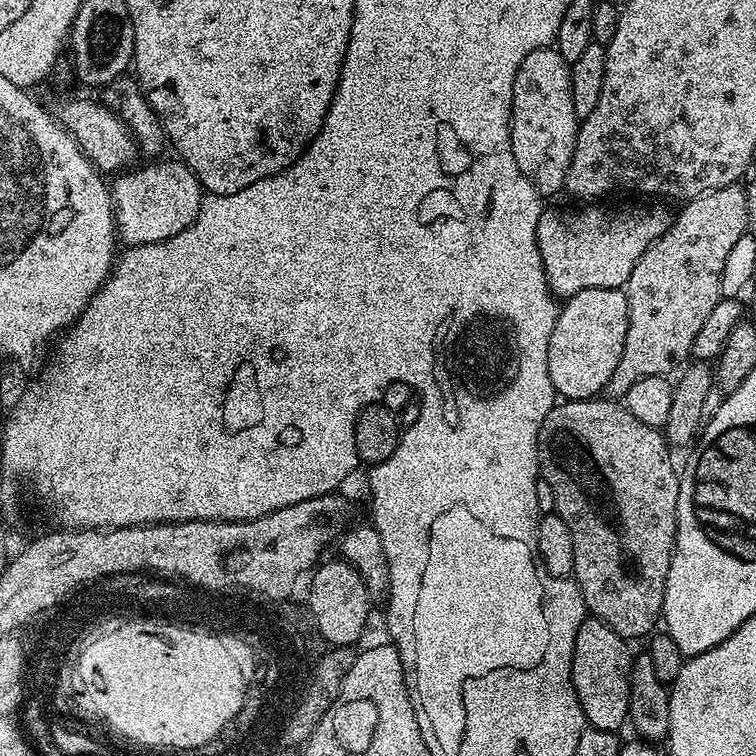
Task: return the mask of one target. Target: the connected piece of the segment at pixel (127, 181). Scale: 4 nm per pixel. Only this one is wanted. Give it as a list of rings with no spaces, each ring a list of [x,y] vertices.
[[[156,160],[144,168],[134,168],[121,173],[111,183],[112,208],[115,210],[117,237],[129,247],[150,245],[154,242],[165,241],[166,238],[180,234],[182,230],[193,224],[204,197],[200,180],[187,164],[181,160]]]

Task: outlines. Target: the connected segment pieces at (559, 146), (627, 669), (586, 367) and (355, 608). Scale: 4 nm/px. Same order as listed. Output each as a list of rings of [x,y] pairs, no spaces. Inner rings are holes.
[[[555,47],[539,48],[526,58],[522,58],[522,66],[518,66],[512,91],[512,149],[514,162],[518,162],[518,170],[530,183],[540,191],[541,197],[549,198],[564,187],[564,179],[570,170],[570,162],[576,149],[576,129],[578,121],[574,114],[574,98],[570,94],[570,64],[562,58]]]
[[[586,618],[576,635],[574,650],[572,651],[572,685],[578,694],[578,702],[584,711],[585,721],[591,727],[607,732],[619,733],[620,727],[628,720],[628,703],[630,702],[630,686],[632,685],[633,653],[628,653],[625,637],[610,626],[606,626],[604,620]]]
[[[587,288],[578,294],[567,297],[563,301],[562,307],[556,314],[556,325],[554,326],[554,334],[550,334],[550,350],[548,351],[548,369],[550,370],[550,382],[554,386],[557,397],[564,400],[590,400],[599,397],[605,391],[610,382],[610,378],[614,374],[614,370],[618,366],[618,358],[622,358],[622,350],[626,342],[626,334],[628,333],[628,293],[619,288]]]
[[[343,558],[325,559],[311,573],[312,581],[308,584],[308,608],[310,617],[317,624],[325,645],[352,646],[364,632],[368,624],[368,604],[370,597],[363,578],[355,566]]]

